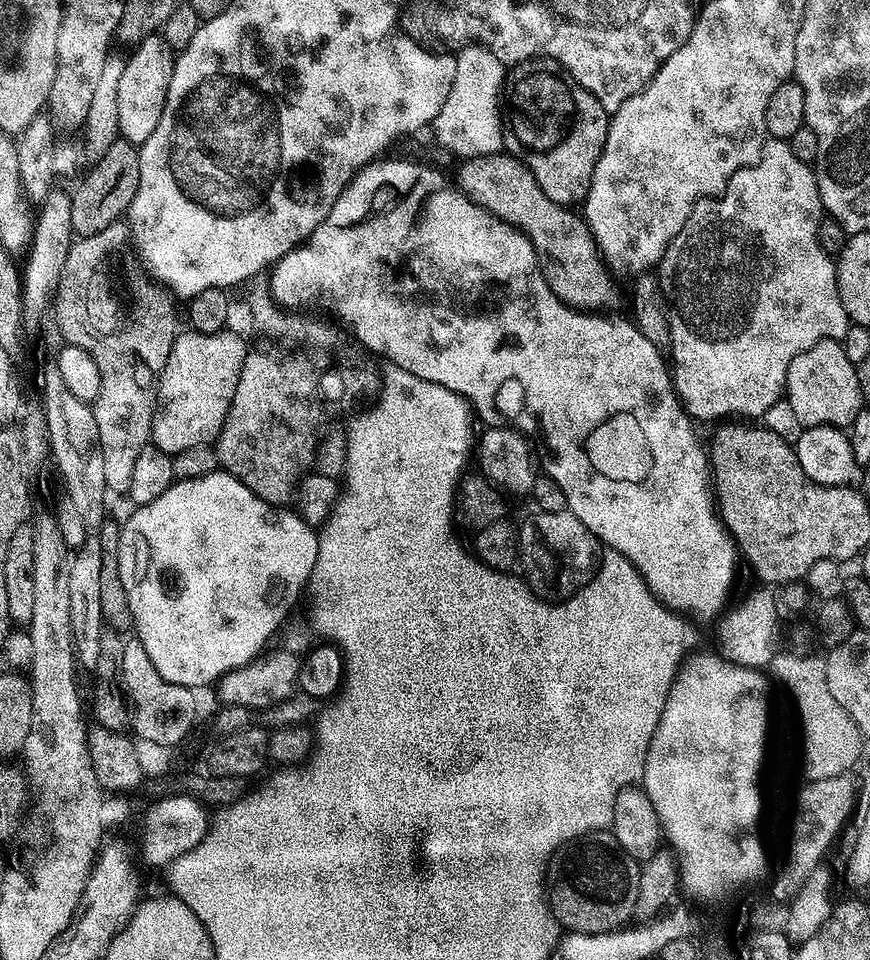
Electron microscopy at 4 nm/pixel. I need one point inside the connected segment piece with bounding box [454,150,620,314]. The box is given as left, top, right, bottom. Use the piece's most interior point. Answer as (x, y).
(577, 274)

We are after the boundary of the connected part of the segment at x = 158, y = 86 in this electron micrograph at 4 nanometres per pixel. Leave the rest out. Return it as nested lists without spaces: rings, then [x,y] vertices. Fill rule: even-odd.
[[[155,34],[135,45],[131,53],[132,57],[124,60],[122,78],[118,83],[117,126],[123,139],[139,146],[146,142],[146,138],[150,138],[150,134],[154,134],[154,126],[158,126],[158,118],[162,118],[168,83],[172,77],[174,52],[165,43],[163,36]]]

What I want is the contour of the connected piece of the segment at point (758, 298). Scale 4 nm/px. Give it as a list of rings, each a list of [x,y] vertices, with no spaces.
[[[768,138],[764,141],[758,162],[738,170],[738,174],[730,178],[730,182],[719,196],[699,200],[692,207],[690,218],[686,218],[686,226],[682,226],[682,230],[678,230],[676,237],[668,243],[666,254],[658,265],[658,281],[669,322],[670,351],[672,350],[670,371],[674,377],[676,394],[682,401],[684,411],[693,421],[716,420],[719,416],[732,416],[735,412],[740,416],[767,417],[772,407],[784,396],[790,362],[794,362],[794,358],[798,358],[802,350],[810,350],[810,346],[818,342],[844,340],[849,331],[850,321],[839,297],[836,261],[826,250],[822,250],[818,242],[820,222],[825,216],[824,203],[818,194],[813,165],[799,160],[789,141]]]

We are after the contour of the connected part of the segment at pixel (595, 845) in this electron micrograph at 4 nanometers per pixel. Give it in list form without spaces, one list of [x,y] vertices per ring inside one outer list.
[[[611,831],[587,832],[571,844],[565,844],[555,857],[554,867],[550,872],[550,883],[547,885],[548,905],[552,908],[552,917],[561,929],[568,932],[585,932],[602,934],[615,932],[627,925],[636,912],[638,902],[638,882],[640,881],[641,861],[636,860],[618,842]]]

